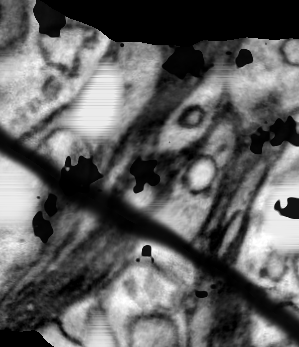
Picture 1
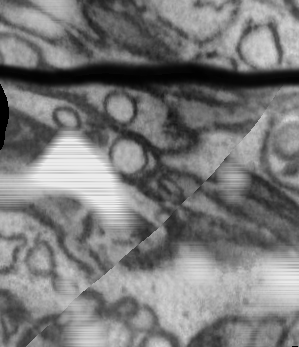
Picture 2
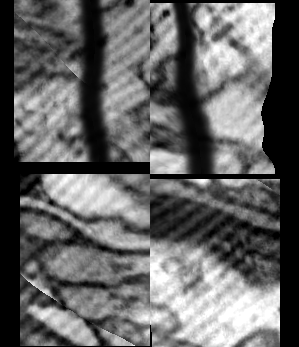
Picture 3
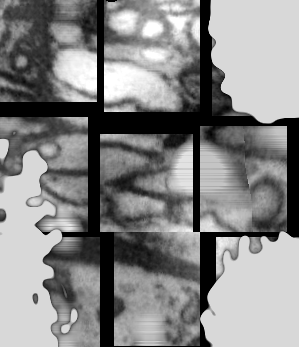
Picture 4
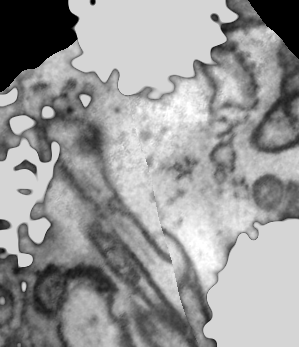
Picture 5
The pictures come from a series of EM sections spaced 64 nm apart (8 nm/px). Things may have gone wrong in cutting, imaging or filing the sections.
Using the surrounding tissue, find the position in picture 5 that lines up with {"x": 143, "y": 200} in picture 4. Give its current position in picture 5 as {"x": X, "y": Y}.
{"x": 155, "y": 276}

